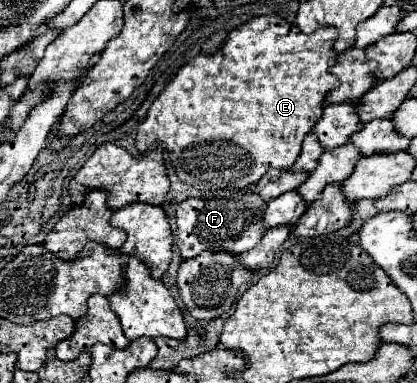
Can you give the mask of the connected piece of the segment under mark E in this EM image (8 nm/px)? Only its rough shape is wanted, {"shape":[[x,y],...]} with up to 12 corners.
{"shape":[[281,16],[195,56],[139,124],[201,192],[297,160],[337,30]]}

